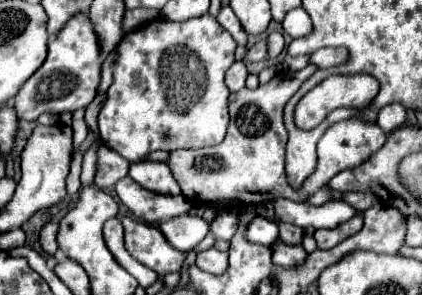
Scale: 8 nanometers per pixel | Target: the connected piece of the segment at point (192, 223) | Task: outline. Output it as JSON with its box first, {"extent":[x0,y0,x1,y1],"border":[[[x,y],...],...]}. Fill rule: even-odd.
{"extent":[160,213,210,251],"border":[[[184,213],[180,217],[160,223],[160,231],[170,241],[170,245],[178,251],[194,249],[206,237],[208,229],[210,225],[202,217],[190,215],[190,213]]]}

